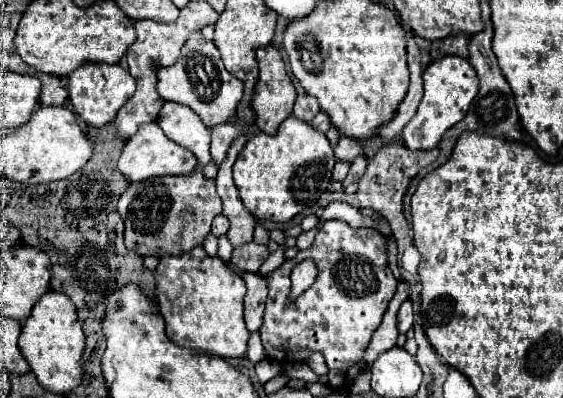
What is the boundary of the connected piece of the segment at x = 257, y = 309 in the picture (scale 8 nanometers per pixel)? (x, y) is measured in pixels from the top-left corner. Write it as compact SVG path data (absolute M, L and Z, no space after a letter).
M245 272L243 282L247 286L247 294L245 294L245 322L247 322L247 330L255 332L261 326L263 320L263 308L267 302L267 284L265 278L259 274L251 274Z

